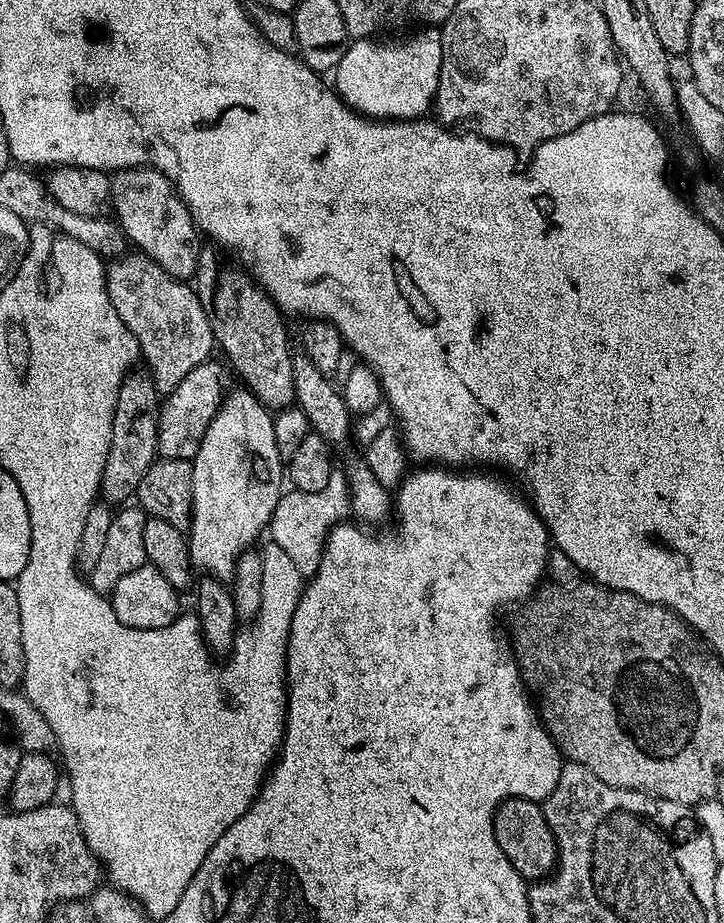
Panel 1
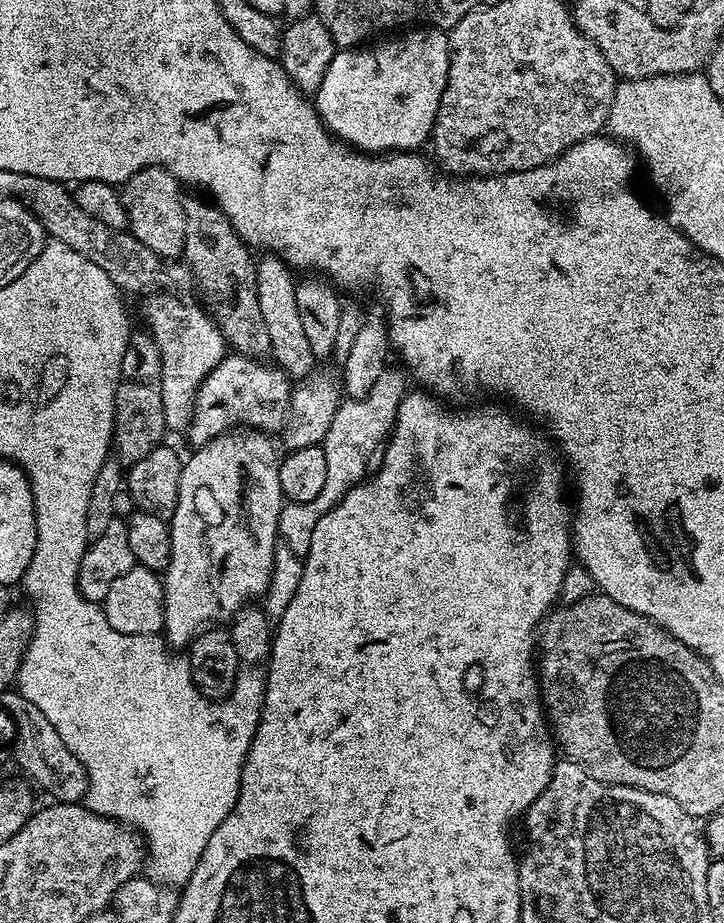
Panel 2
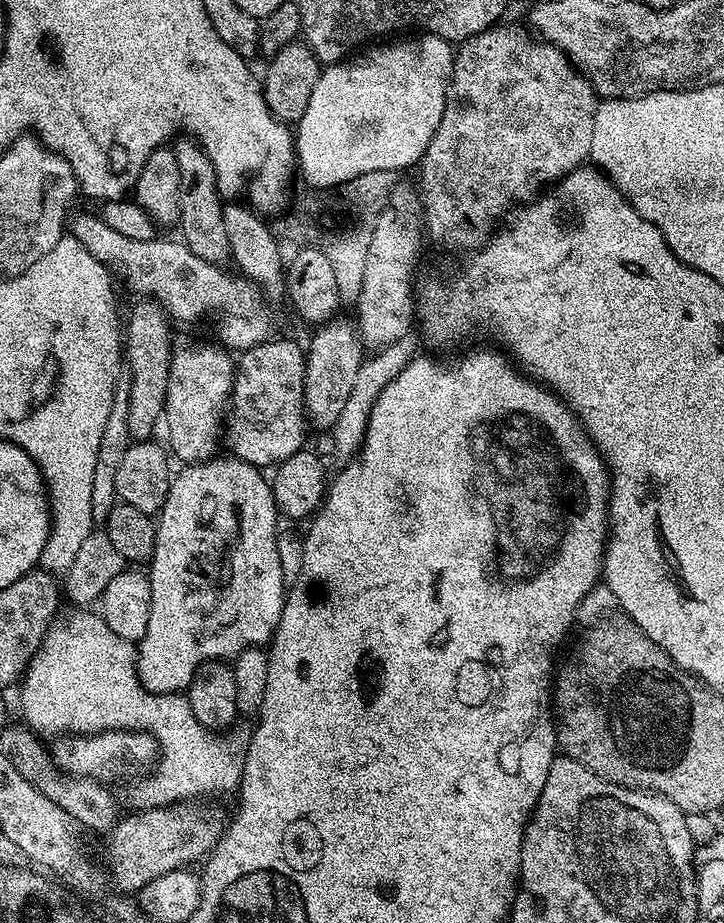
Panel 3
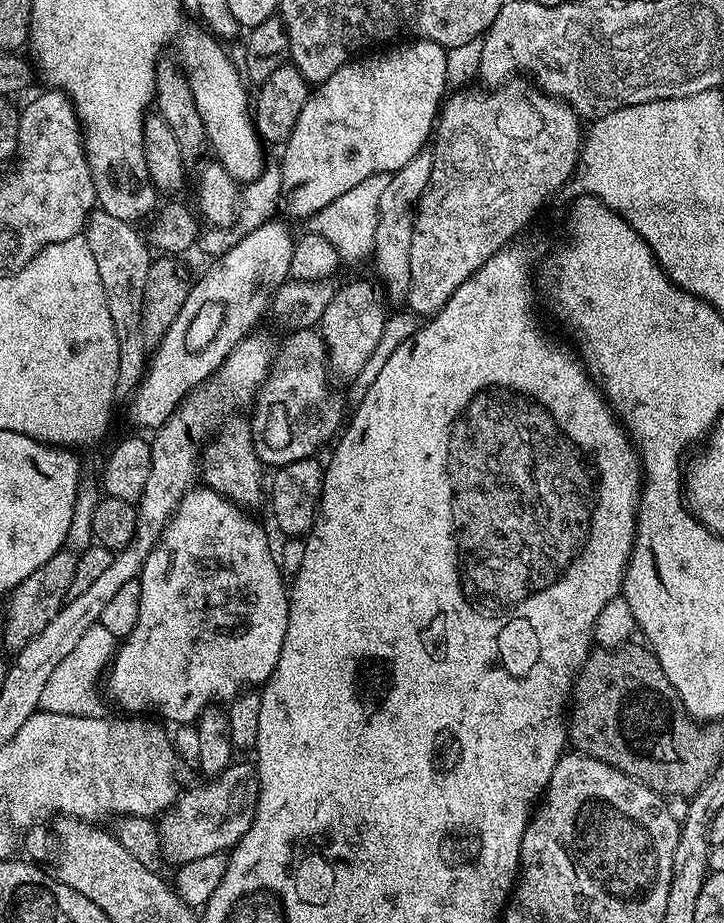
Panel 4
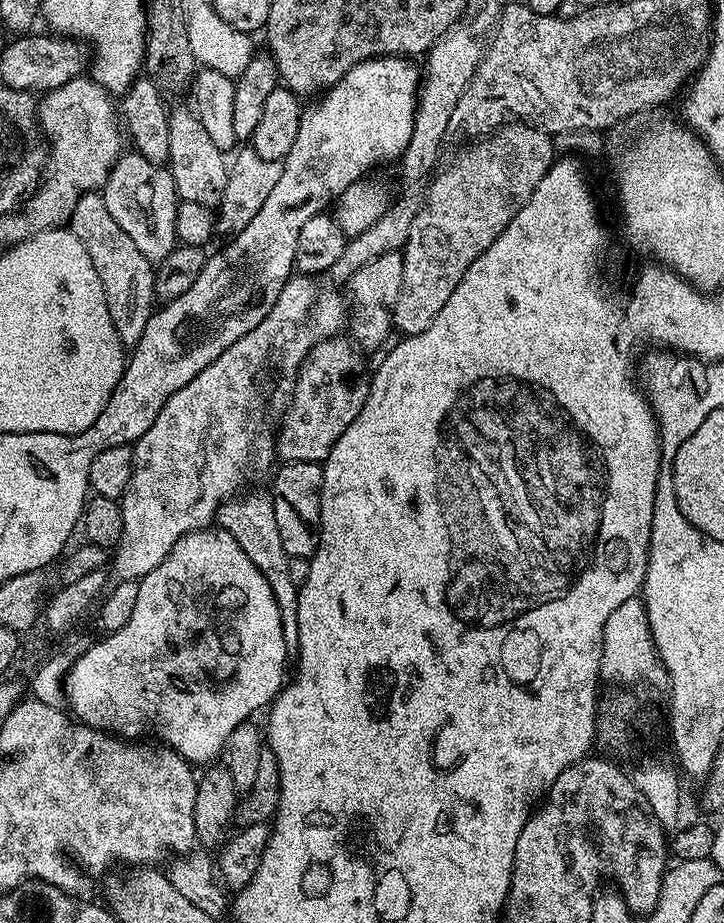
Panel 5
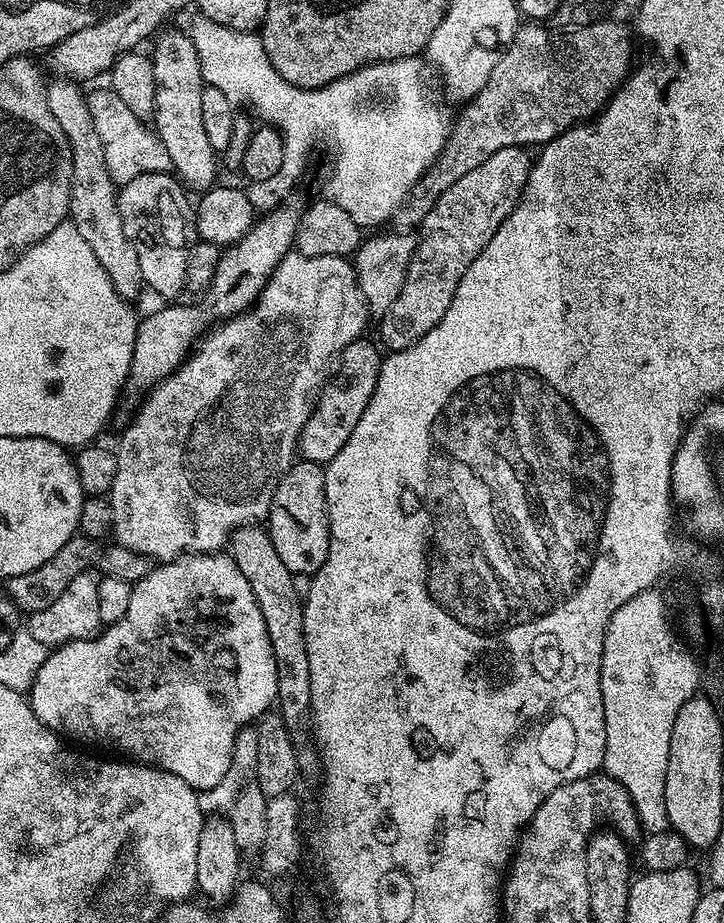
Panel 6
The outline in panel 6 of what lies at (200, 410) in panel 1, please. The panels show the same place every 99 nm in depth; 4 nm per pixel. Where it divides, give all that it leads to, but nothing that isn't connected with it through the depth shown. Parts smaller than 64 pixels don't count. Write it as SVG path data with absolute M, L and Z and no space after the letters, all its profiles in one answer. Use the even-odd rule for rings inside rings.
M361 338L346 346L342 357L344 376L337 375L329 379L321 388L318 403L313 407L306 426L300 431L299 459L326 466L332 461L334 454L338 454L338 450L346 446L350 434L354 434L354 426L358 426L358 418L362 418L380 377L382 352L375 343L373 344L368 338Z

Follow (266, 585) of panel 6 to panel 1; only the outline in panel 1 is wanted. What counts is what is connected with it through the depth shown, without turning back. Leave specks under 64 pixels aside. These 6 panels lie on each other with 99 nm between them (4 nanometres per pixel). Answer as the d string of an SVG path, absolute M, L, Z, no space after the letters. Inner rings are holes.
M121 254L107 261L104 273L106 290L110 294L110 302L114 310L118 310L118 318L122 318L130 334L134 334L140 347L141 357L145 361L148 359L146 368L156 391L167 394L174 390L174 386L178 386L178 382L182 382L182 378L186 378L186 374L190 374L190 370L194 370L194 366L205 364L213 355L214 341L210 322L206 318L206 310L202 310L202 302L191 283L177 280L175 276L166 274L166 270L162 270L162 266L155 264L149 256L128 255Z

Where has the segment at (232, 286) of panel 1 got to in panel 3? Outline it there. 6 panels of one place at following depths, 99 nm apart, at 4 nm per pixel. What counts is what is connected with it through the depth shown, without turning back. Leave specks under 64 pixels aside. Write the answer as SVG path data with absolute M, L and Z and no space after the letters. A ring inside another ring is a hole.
M194 138L177 139L171 145L174 158L178 158L178 221L179 235L183 243L198 258L213 262L227 261L230 256L230 238L226 234L224 221L224 205L221 193L216 186L214 162L206 154L204 145ZM180 140L180 141L179 141ZM221 199L221 200L220 200ZM184 235L184 236L183 236Z

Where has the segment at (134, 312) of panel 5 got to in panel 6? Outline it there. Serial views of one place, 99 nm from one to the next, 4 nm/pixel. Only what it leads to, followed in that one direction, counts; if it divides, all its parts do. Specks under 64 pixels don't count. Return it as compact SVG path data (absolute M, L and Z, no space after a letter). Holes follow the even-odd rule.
M56 78L53 81L48 84L50 114L54 114L58 126L62 126L72 147L72 181L68 207L70 222L78 226L78 234L86 238L86 243L90 245L90 250L94 250L98 262L102 262L102 270L110 274L110 282L114 282L118 294L123 300L135 301L135 296L144 284L142 266L138 266L138 253L134 251L134 246L130 246L126 230L122 230L122 218L116 205L118 186L108 173L102 138L98 138L98 130L94 130L94 118L90 118L85 89L80 89L83 87L74 80Z

